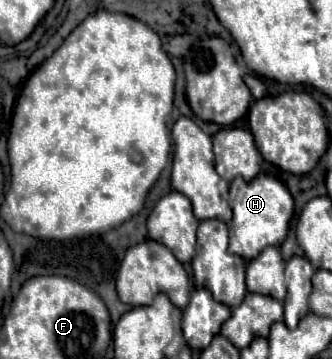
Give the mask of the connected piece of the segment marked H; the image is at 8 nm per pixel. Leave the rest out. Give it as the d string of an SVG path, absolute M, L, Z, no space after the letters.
M259 173L255 179L234 179L229 187L229 205L233 216L227 223L229 229L229 251L243 259L255 259L265 247L279 247L287 235L289 223L294 216L294 200L289 189L275 177Z

